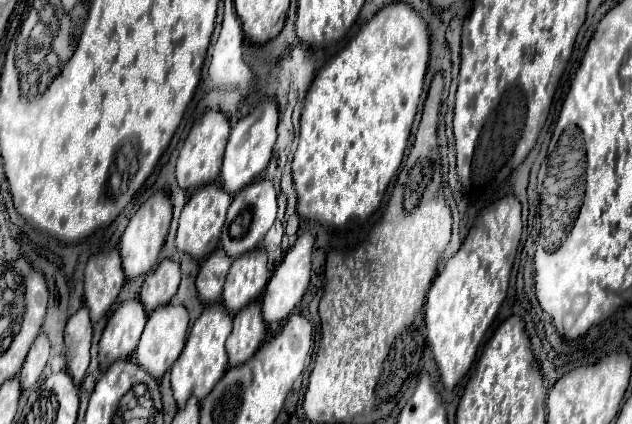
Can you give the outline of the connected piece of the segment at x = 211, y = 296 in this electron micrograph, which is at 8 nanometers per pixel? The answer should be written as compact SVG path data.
M216 249L216 253L212 253L200 265L200 271L196 277L196 289L198 289L202 303L206 303L206 305L220 303L224 277L226 277L230 265L232 265L232 259L222 249Z

